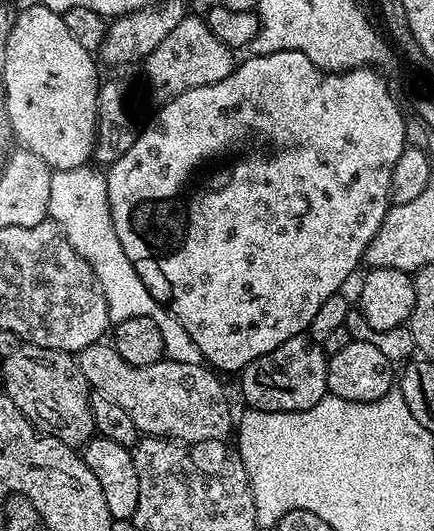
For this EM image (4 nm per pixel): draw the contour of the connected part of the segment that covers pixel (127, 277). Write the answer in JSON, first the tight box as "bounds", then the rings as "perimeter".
{"bounds":[48,164,182,362],"perimeter":[[[85,164],[69,170],[52,171],[48,218],[59,224],[66,240],[74,248],[74,252],[78,252],[78,256],[82,256],[82,260],[86,260],[86,264],[90,264],[90,268],[96,277],[96,283],[100,285],[100,290],[106,298],[109,323],[115,324],[122,320],[130,320],[134,316],[146,316],[150,320],[154,320],[154,324],[158,324],[159,330],[162,331],[165,359],[169,362],[179,362],[182,358],[182,354],[180,354],[182,331],[178,320],[165,306],[161,306],[156,301],[156,296],[148,291],[146,284],[142,284],[142,276],[138,276],[130,256],[126,256],[126,252],[122,252],[122,244],[118,241],[118,236],[114,232],[114,220],[110,216],[107,177],[101,171],[99,174],[98,171],[91,170],[90,167],[91,165]]]}

